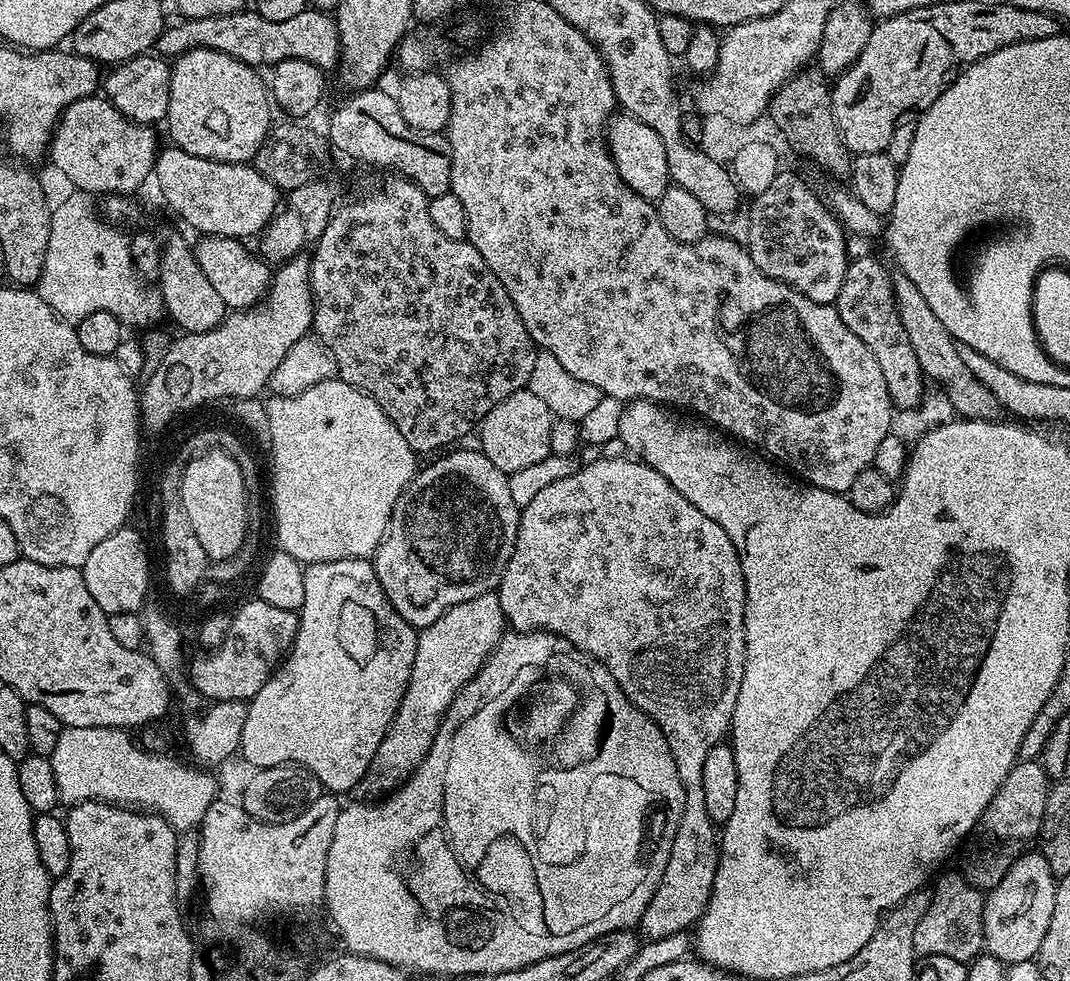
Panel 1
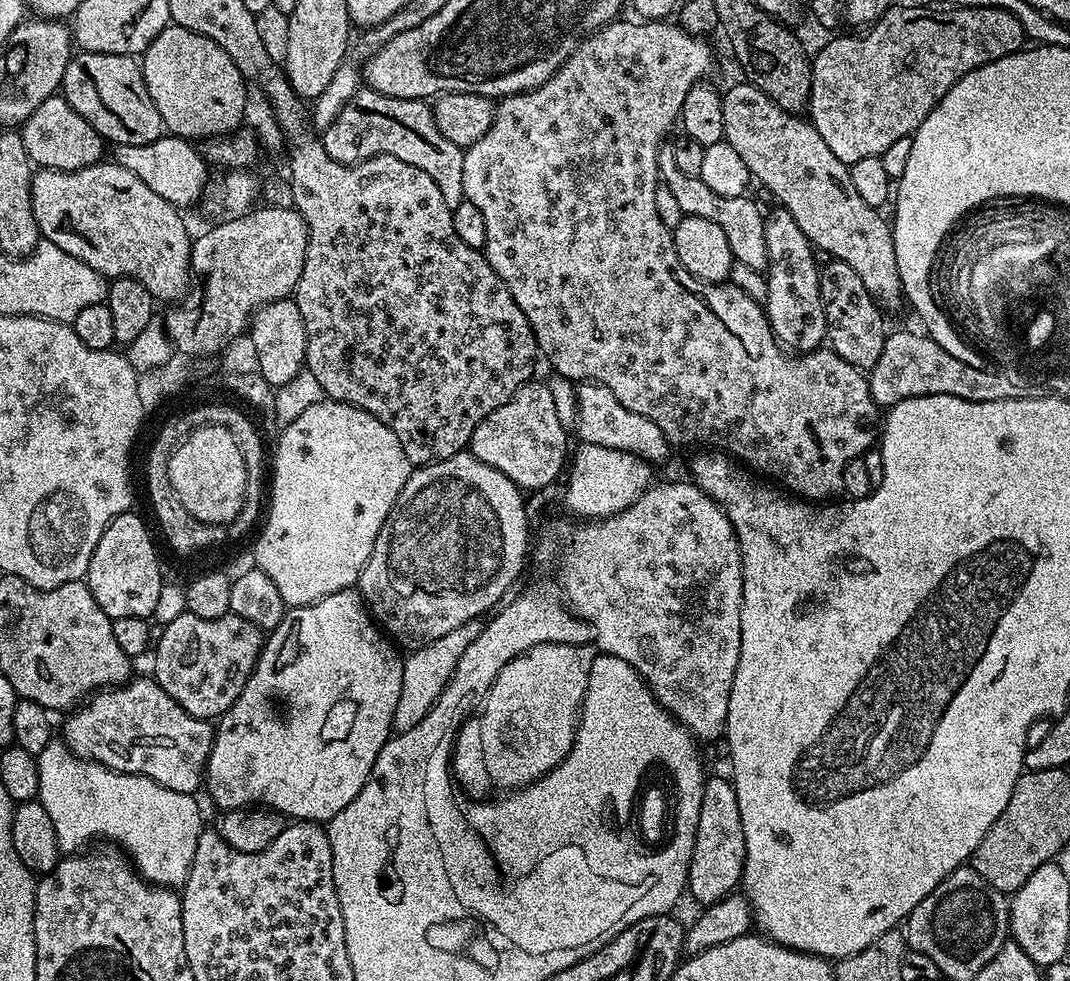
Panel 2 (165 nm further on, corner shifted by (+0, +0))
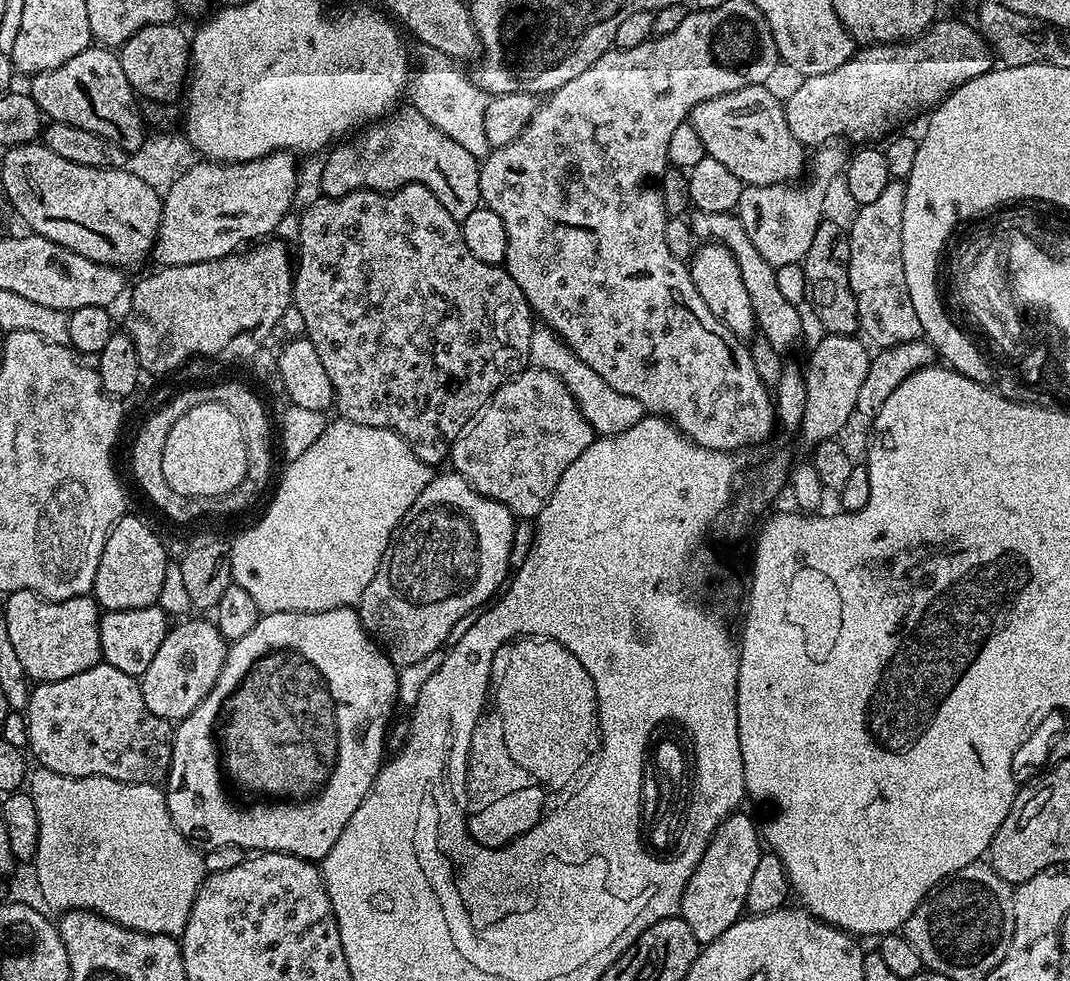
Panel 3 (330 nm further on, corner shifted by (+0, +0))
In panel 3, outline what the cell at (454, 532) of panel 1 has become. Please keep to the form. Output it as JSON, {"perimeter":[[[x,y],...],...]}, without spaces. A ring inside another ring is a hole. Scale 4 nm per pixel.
{"perimeter":[[[455,470],[447,471],[441,476],[440,473],[433,475],[426,490],[422,490],[414,506],[410,506],[358,605],[364,629],[373,640],[383,645],[397,666],[419,662],[421,658],[440,652],[448,635],[461,627],[460,620],[467,621],[473,613],[483,609],[510,576],[508,563],[512,560],[512,543],[516,540],[517,517],[502,502],[482,495]]]}

